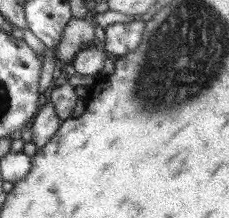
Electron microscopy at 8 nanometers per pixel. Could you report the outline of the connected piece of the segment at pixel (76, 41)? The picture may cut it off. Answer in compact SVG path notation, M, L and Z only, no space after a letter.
M72 17L62 34L62 42L58 42L58 46L53 48L55 57L60 62L73 62L78 50L88 48L88 44L96 40L94 31L97 27L90 17Z

